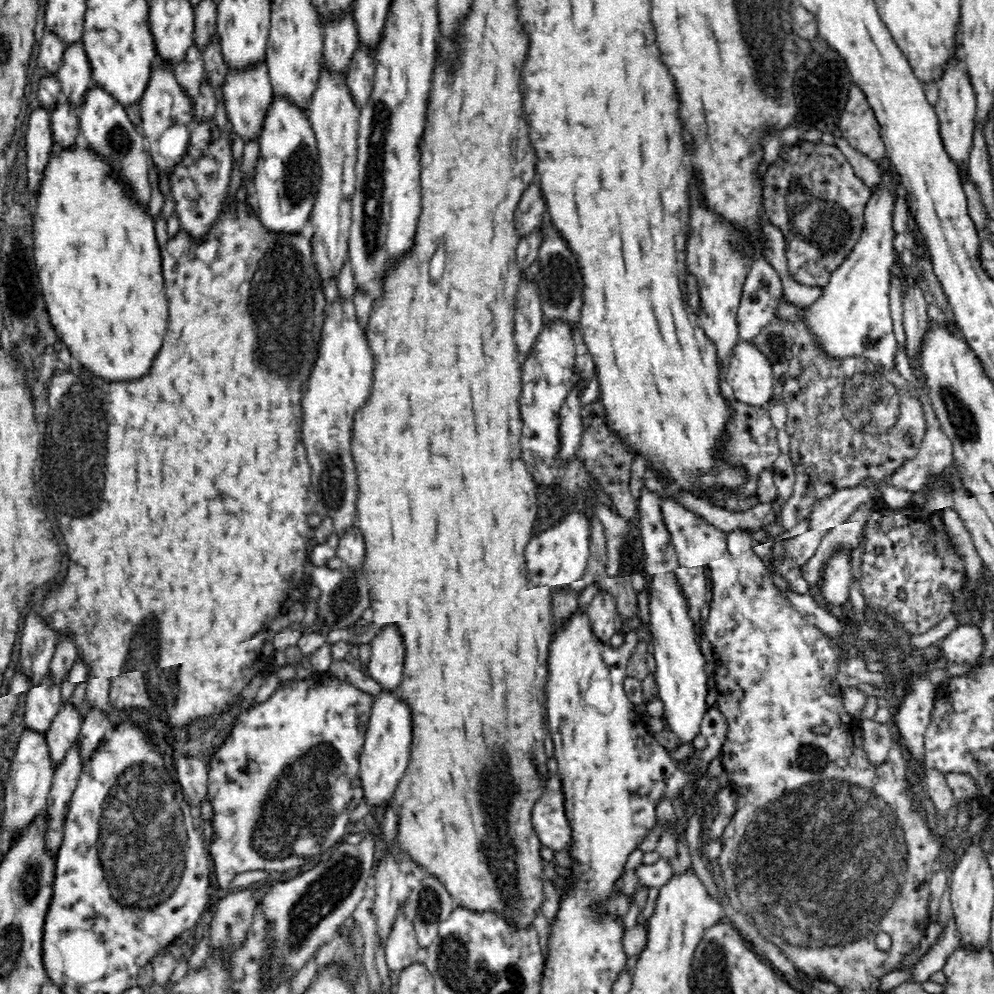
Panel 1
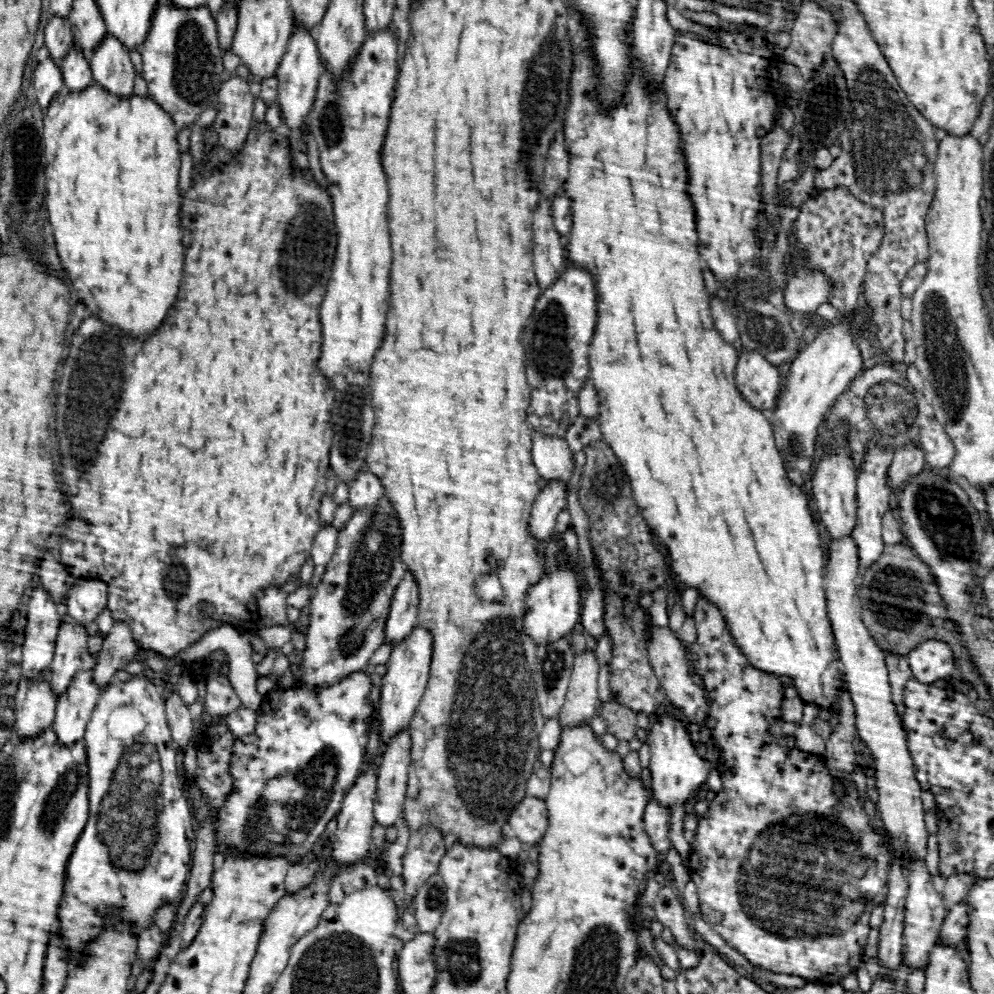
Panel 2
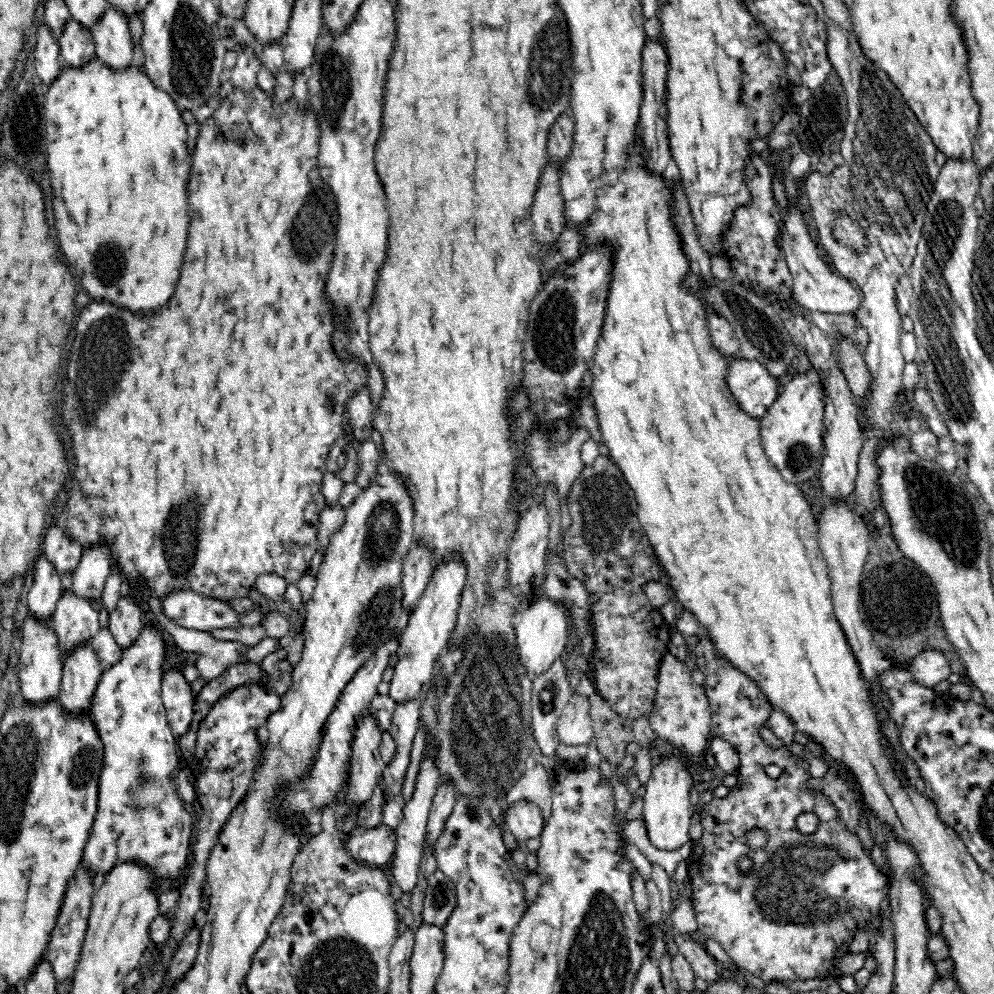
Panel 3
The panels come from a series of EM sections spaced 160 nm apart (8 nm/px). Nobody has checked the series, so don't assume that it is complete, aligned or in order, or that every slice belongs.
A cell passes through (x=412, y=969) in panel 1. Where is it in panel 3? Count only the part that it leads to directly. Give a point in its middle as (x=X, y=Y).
(x=428, y=955)

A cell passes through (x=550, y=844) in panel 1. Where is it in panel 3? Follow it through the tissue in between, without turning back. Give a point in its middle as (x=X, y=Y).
(x=525, y=820)

